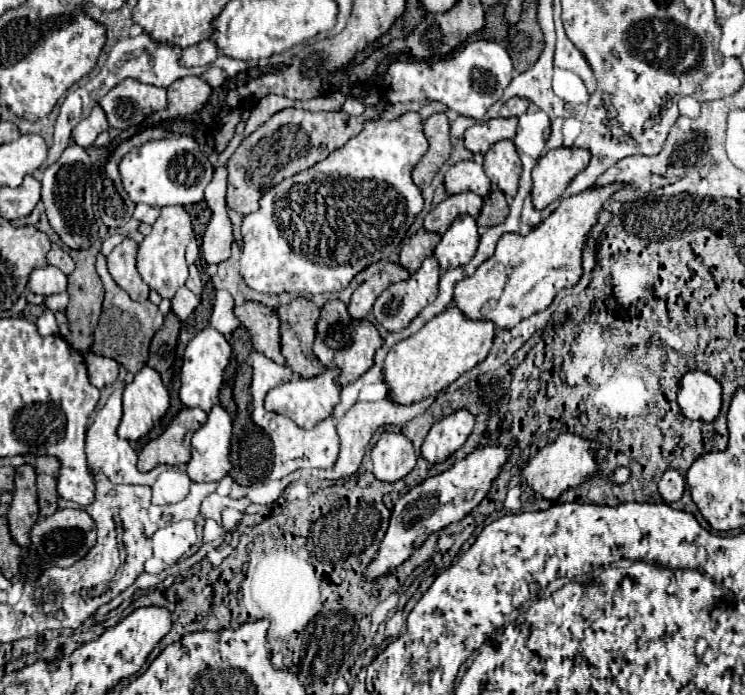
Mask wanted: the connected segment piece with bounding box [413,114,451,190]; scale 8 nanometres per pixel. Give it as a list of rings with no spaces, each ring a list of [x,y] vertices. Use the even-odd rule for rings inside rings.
[[[433,114],[423,122],[423,134],[429,140],[429,150],[413,168],[413,182],[421,190],[431,184],[433,176],[441,168],[441,164],[449,158],[451,152],[451,134],[449,122],[445,114]]]

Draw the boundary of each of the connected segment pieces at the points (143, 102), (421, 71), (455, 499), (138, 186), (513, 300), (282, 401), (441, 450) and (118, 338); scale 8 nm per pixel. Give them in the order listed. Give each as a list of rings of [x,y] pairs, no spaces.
[[[127,78],[111,88],[99,106],[105,110],[109,126],[125,130],[133,124],[141,124],[149,114],[159,112],[167,106],[165,90]]]
[[[491,40],[467,42],[451,56],[437,62],[407,62],[397,60],[389,66],[383,82],[383,96],[389,102],[409,102],[409,100],[437,100],[455,110],[461,116],[471,116],[481,120],[491,104],[495,104],[505,86],[513,78],[513,64],[507,50]]]
[[[477,446],[463,460],[457,460],[449,470],[427,478],[419,486],[413,486],[393,508],[387,534],[381,542],[377,558],[367,566],[365,578],[375,580],[387,572],[393,572],[409,554],[421,546],[431,532],[437,532],[461,518],[465,518],[491,490],[493,480],[499,476],[503,464],[509,460],[515,446]]]
[[[167,136],[161,140],[145,142],[127,152],[119,164],[123,188],[133,204],[149,206],[187,206],[203,200],[203,190],[211,182],[213,166],[203,154],[199,142],[191,136]]]
[[[619,184],[601,188],[589,188],[579,196],[561,200],[559,208],[553,210],[539,226],[531,228],[529,234],[505,234],[497,242],[497,250],[487,258],[473,276],[457,282],[453,290],[455,306],[469,320],[491,320],[495,330],[513,328],[523,318],[545,310],[551,300],[563,288],[571,288],[579,282],[581,270],[581,248],[587,232],[597,222],[603,202],[619,190]]]
[[[327,370],[315,378],[299,378],[293,376],[289,382],[273,388],[267,392],[265,396],[265,408],[269,412],[277,412],[283,414],[287,418],[291,418],[299,428],[313,428],[319,420],[327,418],[333,410],[333,406],[339,402],[339,386],[335,384],[339,370]]]
[[[457,410],[429,430],[423,446],[421,456],[429,462],[443,462],[447,460],[457,448],[463,446],[467,436],[473,432],[475,416],[469,410]]]
[[[99,252],[97,254],[97,274],[103,282],[105,288],[105,300],[103,300],[103,312],[99,318],[99,324],[93,332],[93,344],[91,344],[91,352],[97,356],[107,356],[113,358],[115,362],[119,362],[121,366],[125,366],[129,372],[139,372],[139,368],[145,366],[147,360],[147,348],[149,342],[153,338],[153,334],[161,328],[163,324],[163,314],[159,312],[159,308],[155,304],[151,304],[149,300],[145,302],[135,302],[127,296],[127,292],[123,292],[113,278],[107,272],[105,266],[105,256]]]

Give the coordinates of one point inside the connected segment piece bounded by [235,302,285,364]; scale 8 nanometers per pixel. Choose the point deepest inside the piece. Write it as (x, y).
(261, 323)

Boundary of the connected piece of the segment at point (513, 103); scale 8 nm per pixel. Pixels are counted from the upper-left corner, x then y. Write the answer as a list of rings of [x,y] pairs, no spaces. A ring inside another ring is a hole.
[[[519,96],[509,98],[509,100],[501,106],[499,116],[505,116],[505,118],[509,118],[509,116],[521,116],[521,114],[527,110],[527,104],[529,104],[527,98],[519,98]]]

